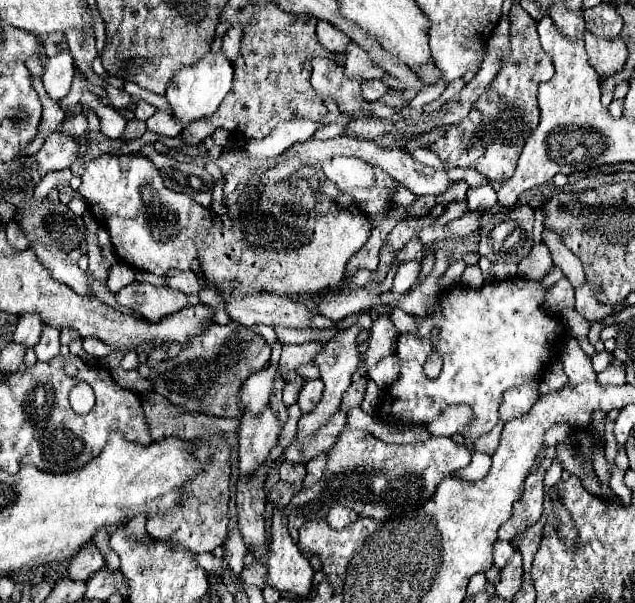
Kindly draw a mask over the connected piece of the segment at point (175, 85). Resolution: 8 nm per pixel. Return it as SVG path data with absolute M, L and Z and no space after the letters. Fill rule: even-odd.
M218 30L218 36L212 42L210 52L200 58L196 64L192 66L184 66L180 68L174 78L168 84L166 90L166 98L172 106L172 112L178 120L182 120L182 124L186 126L192 120L210 116L218 110L218 106L222 104L222 100L228 96L228 92L232 90L232 62L224 56L222 52L222 30Z

